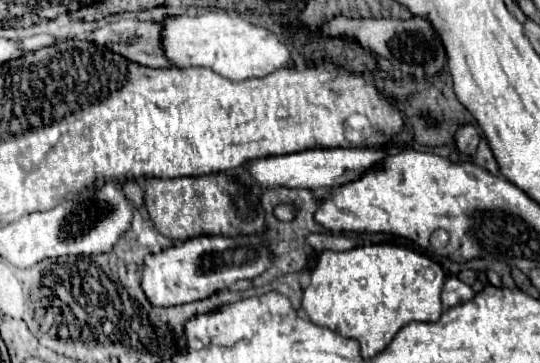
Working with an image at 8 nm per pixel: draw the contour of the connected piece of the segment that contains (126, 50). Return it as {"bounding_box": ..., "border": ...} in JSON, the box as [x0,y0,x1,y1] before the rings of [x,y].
{"bounding_box":[90,20,170,68],"border":[[[120,20],[106,24],[90,36],[96,44],[106,44],[112,52],[134,60],[136,64],[150,68],[168,68],[170,62],[160,48],[160,22],[140,22],[140,20]]]}

